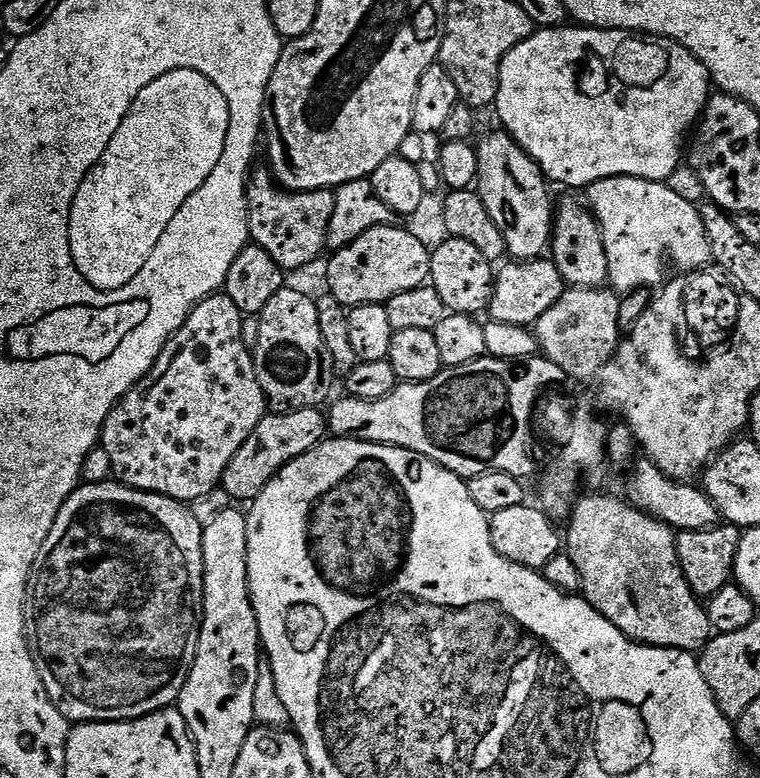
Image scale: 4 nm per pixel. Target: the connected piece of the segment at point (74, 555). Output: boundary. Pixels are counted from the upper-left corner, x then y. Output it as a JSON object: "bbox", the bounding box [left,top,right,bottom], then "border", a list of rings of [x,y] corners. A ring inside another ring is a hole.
{"bbox":[24,482,204,722],"border":[[[119,482],[112,484],[88,484],[77,487],[70,494],[70,498],[62,506],[46,542],[42,542],[42,550],[38,550],[36,565],[32,567],[32,576],[28,580],[28,593],[24,603],[24,633],[28,635],[28,649],[32,651],[32,657],[36,663],[38,674],[42,678],[42,686],[46,686],[46,694],[54,702],[54,706],[69,722],[115,722],[118,720],[136,720],[140,716],[149,716],[151,712],[157,712],[163,708],[171,708],[179,701],[182,686],[186,686],[186,678],[192,669],[192,663],[198,650],[198,638],[200,637],[200,623],[204,617],[204,559],[202,558],[202,534],[204,525],[194,518],[191,507],[187,503],[172,500],[168,496],[159,496],[153,492],[139,492],[136,488],[127,488]]]}

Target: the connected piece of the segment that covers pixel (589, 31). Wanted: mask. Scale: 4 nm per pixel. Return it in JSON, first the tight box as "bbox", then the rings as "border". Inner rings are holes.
{"bbox":[494,27,714,190],"border":[[[568,27],[540,28],[533,31],[530,38],[526,38],[518,46],[514,46],[510,54],[506,54],[500,67],[498,98],[494,105],[494,113],[496,112],[497,118],[504,123],[501,124],[503,131],[516,139],[518,146],[526,150],[526,154],[544,171],[545,177],[553,185],[565,184],[568,187],[565,189],[568,190],[586,190],[594,182],[615,176],[637,176],[643,180],[671,181],[670,178],[675,174],[680,160],[682,164],[686,141],[703,117],[704,107],[708,105],[714,92],[712,78],[708,75],[706,66],[698,62],[698,58],[694,58],[694,54],[690,54],[690,50],[686,50],[677,40],[665,36],[647,36],[644,32],[627,32],[617,28]]]}

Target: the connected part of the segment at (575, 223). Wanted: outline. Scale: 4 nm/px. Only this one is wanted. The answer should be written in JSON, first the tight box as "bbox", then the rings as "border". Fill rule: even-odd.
{"bbox":[550,194,609,288],"border":[[[564,194],[554,208],[550,259],[558,266],[565,285],[573,288],[598,288],[609,283],[606,246],[600,233],[600,224],[591,207],[579,195]]]}

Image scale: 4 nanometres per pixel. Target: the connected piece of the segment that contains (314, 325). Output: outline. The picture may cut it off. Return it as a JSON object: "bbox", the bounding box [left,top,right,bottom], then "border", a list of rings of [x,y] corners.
{"bbox":[254,286,334,412],"border":[[[285,286],[278,290],[278,294],[274,294],[274,298],[270,298],[270,302],[266,302],[266,306],[259,314],[258,323],[260,329],[256,332],[256,344],[254,340],[254,359],[265,401],[273,409],[290,412],[327,405],[328,395],[332,392],[334,369],[330,354],[326,350],[326,342],[322,342],[322,329],[318,327],[316,300],[296,288]]]}

